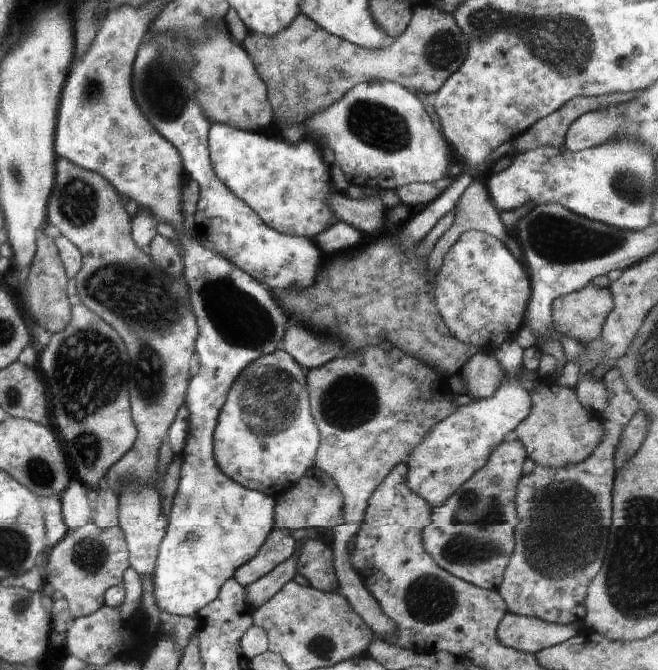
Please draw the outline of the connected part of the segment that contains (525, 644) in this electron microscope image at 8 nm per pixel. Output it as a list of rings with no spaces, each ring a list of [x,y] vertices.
[[[507,613],[497,627],[498,641],[524,653],[538,653],[577,635],[574,624],[552,624],[535,617]]]

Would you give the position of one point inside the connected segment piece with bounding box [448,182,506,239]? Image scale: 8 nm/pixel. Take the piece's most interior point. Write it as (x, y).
(474, 210)

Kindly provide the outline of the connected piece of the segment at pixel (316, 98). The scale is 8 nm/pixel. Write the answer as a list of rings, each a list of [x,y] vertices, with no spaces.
[[[414,6],[408,27],[393,42],[388,48],[364,50],[346,40],[330,36],[310,18],[299,13],[296,20],[292,20],[292,24],[276,36],[268,38],[256,32],[248,34],[244,38],[244,48],[254,58],[256,70],[268,86],[268,100],[272,104],[276,122],[292,124],[300,123],[300,120],[304,122],[314,112],[328,108],[328,104],[340,100],[358,82],[396,80],[404,88],[432,94],[450,74],[460,68],[467,56],[466,40],[454,18],[430,6]]]

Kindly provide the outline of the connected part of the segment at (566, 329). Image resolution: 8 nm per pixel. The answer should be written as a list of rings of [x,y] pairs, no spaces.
[[[589,283],[577,292],[552,302],[553,326],[576,342],[600,338],[605,318],[612,312],[612,292]]]

